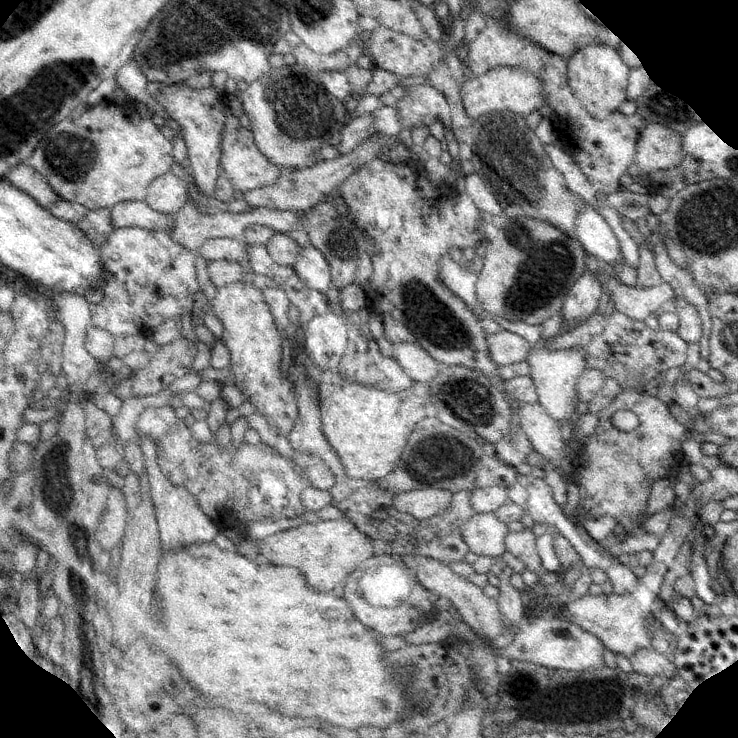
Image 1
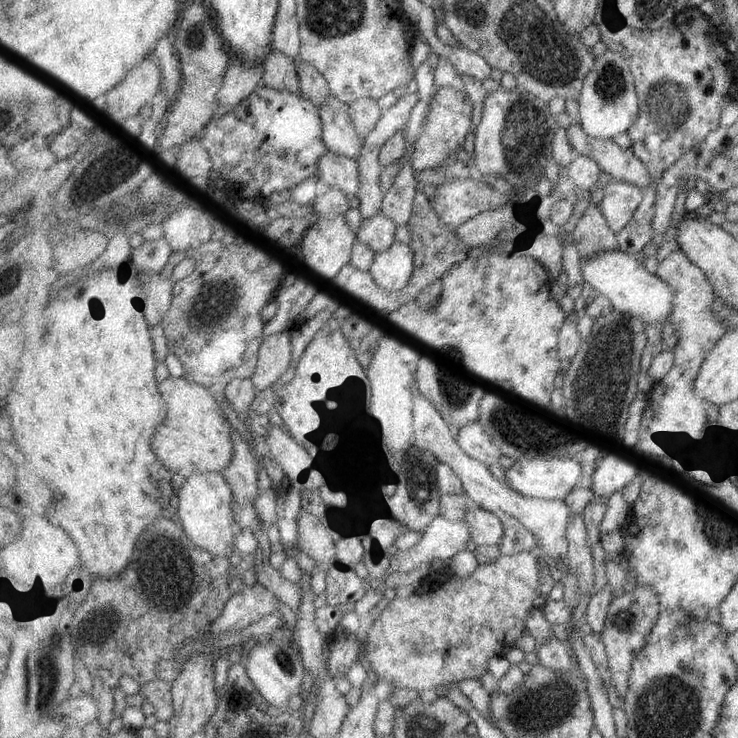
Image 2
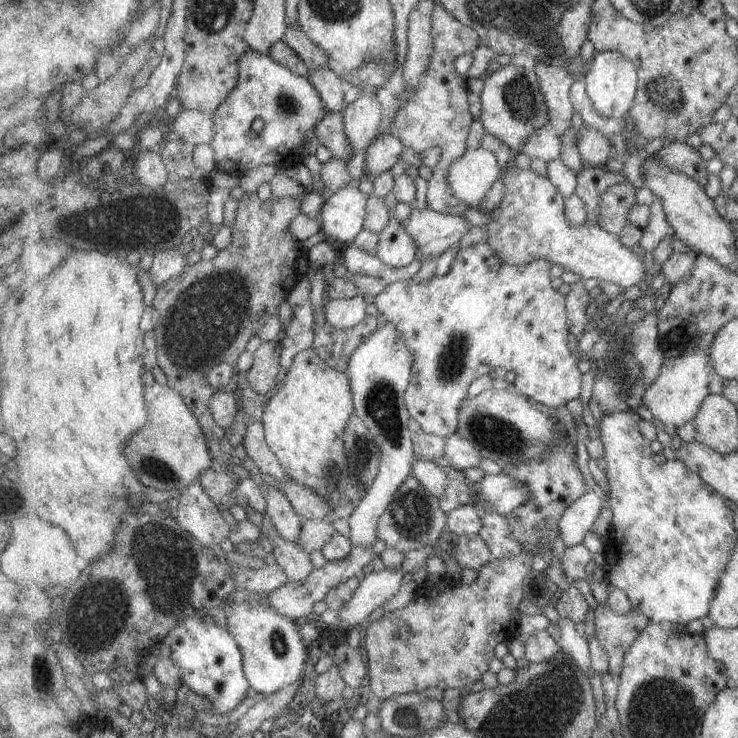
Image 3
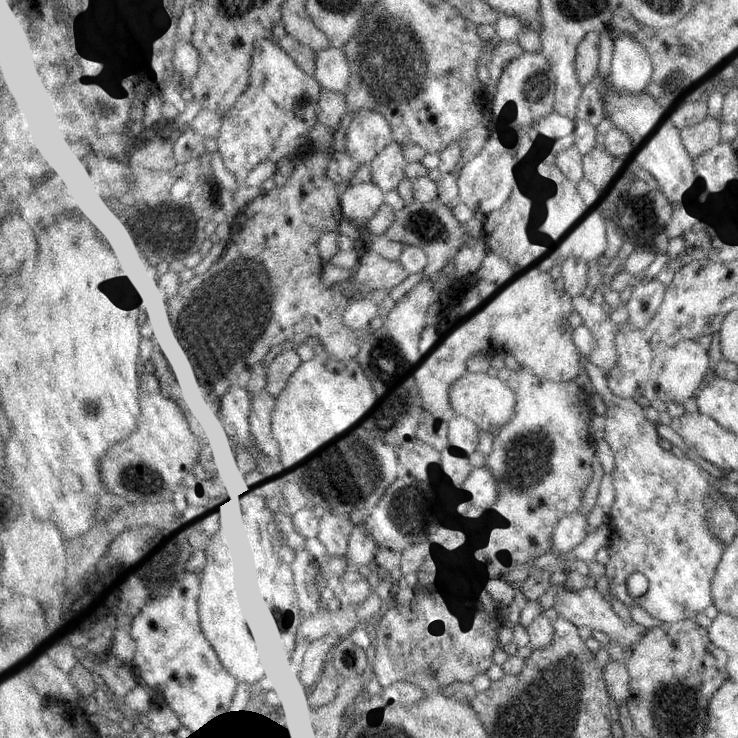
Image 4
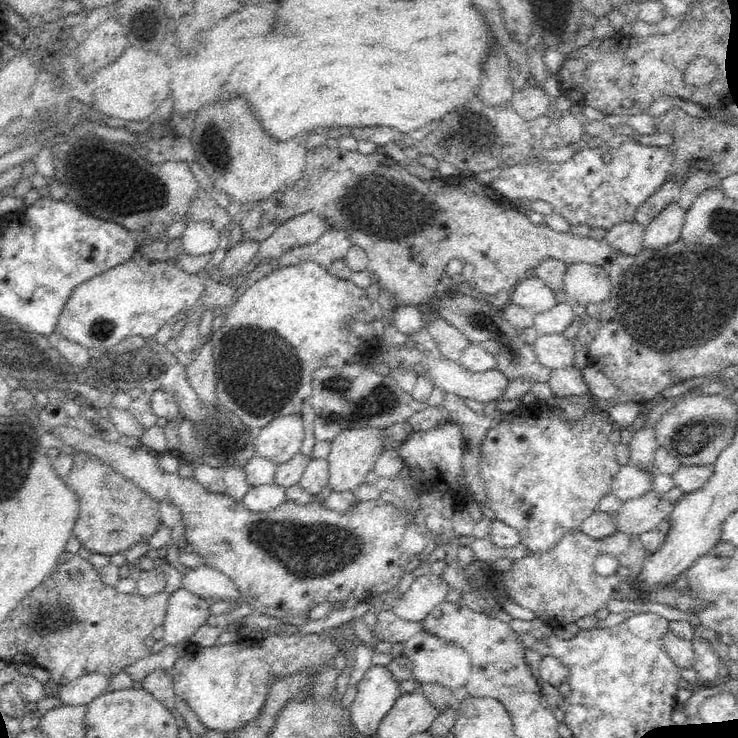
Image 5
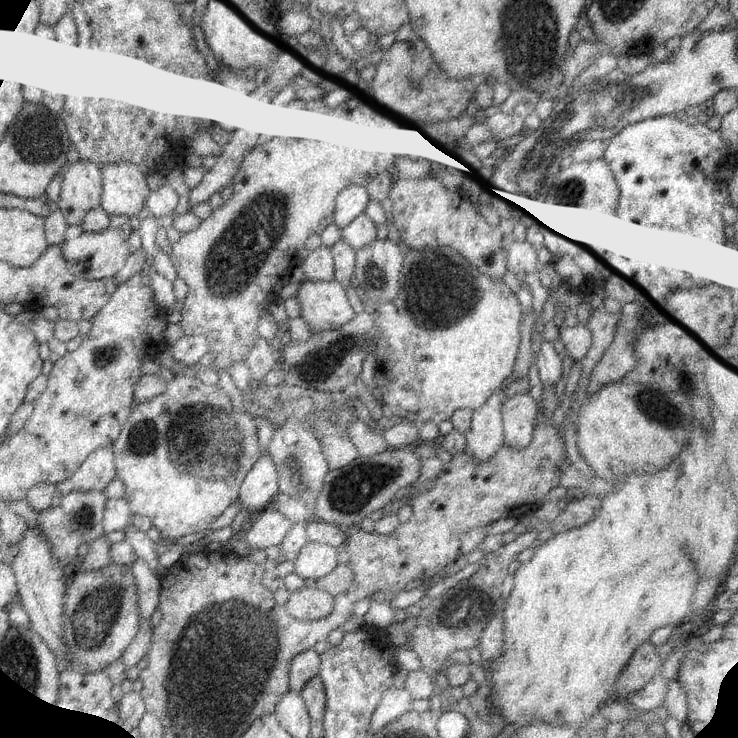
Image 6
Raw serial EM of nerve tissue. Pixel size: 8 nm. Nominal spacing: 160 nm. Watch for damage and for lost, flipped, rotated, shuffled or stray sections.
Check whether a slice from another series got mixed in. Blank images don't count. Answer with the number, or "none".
none

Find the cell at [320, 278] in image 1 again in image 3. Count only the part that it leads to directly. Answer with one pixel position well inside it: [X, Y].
[397, 247]

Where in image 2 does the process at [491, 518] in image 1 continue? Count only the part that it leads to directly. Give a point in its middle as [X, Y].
[313, 536]

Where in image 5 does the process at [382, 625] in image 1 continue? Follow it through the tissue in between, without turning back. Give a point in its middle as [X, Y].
[200, 240]

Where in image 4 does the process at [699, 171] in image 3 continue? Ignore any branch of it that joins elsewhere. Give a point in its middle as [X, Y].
[704, 137]

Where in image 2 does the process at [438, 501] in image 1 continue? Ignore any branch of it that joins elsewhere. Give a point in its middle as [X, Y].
[290, 454]

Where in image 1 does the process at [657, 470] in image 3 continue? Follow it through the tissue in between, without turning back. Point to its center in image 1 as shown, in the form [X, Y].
[724, 236]

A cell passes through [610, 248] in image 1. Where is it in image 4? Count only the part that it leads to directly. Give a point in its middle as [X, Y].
[573, 529]

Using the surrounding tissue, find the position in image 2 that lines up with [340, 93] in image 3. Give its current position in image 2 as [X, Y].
[332, 106]

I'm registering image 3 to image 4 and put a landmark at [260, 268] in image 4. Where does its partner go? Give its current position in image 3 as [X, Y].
[244, 267]

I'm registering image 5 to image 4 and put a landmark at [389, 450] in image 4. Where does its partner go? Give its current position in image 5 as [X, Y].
[282, 409]

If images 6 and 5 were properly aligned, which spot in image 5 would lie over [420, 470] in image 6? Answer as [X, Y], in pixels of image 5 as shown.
[410, 270]

